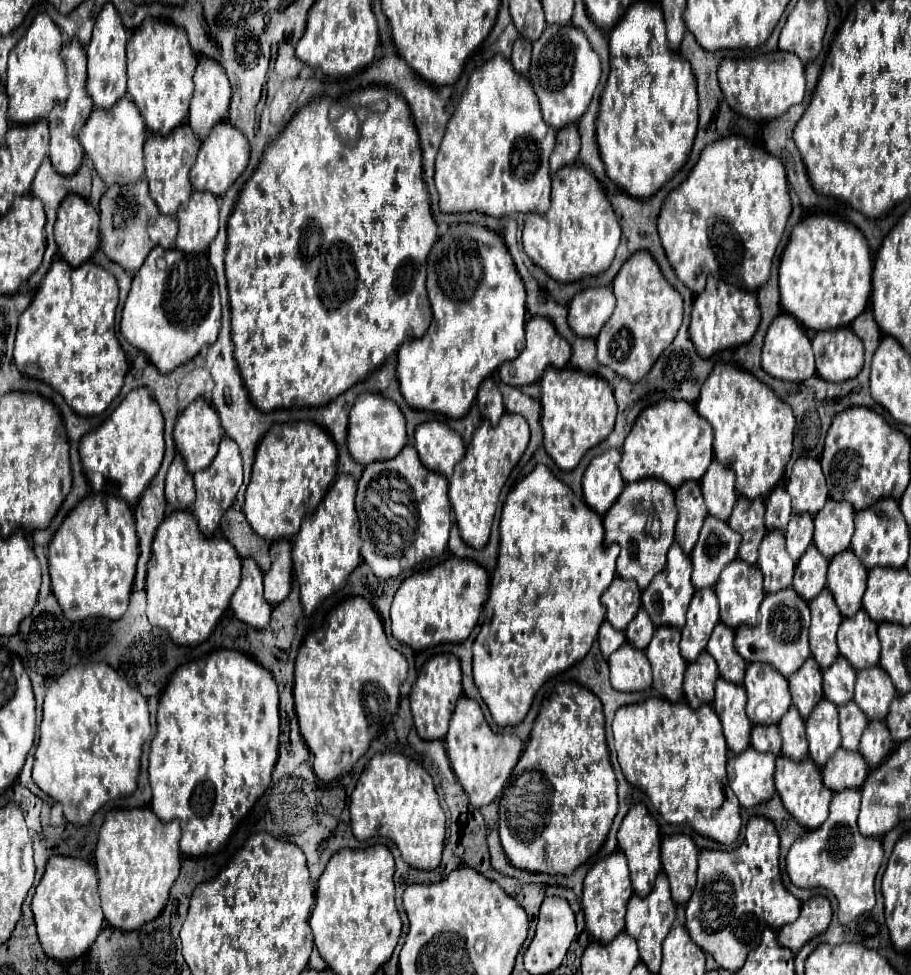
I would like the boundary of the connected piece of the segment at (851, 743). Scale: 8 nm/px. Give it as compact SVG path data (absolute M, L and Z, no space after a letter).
M849 702L845 706L839 708L839 728L841 728L841 736L843 742L841 746L847 750L857 750L859 748L859 740L863 730L867 728L869 720L863 712L859 712L859 706L855 702Z

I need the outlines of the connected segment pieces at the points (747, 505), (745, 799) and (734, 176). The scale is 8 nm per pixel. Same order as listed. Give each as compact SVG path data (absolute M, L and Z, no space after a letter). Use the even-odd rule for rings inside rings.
M741 496L733 508L733 514L729 518L729 526L739 532L741 544L739 544L739 558L747 564L757 562L757 552L763 536L767 534L767 528L763 524L765 514L765 500L763 498L745 498Z
M747 748L741 754L733 754L727 762L727 778L729 786L739 798L743 808L757 806L773 798L775 782L775 760L771 752L757 752L755 748Z
M727 136L709 144L701 152L701 158L689 172L687 180L667 196L659 214L659 238L675 274L691 292L703 292L709 274L747 292L757 292L757 288L761 288L771 276L773 254L785 232L789 216L791 198L785 168L779 158L771 156L759 146L749 144L741 136Z

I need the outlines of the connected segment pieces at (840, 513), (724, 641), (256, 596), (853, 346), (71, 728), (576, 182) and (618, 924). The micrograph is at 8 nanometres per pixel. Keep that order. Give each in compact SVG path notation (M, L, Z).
M827 500L821 512L815 514L813 544L829 560L849 548L851 536L855 532L853 516L855 510L851 504L835 502L835 500Z
M719 622L711 634L707 652L715 658L723 680L729 680L733 684L743 684L743 672L747 668L747 662L735 652L733 638L735 638L735 630Z
M243 560L241 584L231 600L233 614L253 628L267 628L271 606L263 598L263 572L253 560Z
M851 328L817 332L813 338L817 374L827 382L845 382L863 368L863 342Z
M91 662L69 668L49 690L43 704L39 744L35 750L33 782L63 806L65 818L75 826L87 826L93 814L111 798L129 796L137 788L143 744L151 734L147 698L131 688L109 664Z
M571 164L553 174L549 210L543 216L529 214L525 218L525 228L523 228L525 254L533 260L533 264L543 268L557 282L575 282L587 276L603 274L611 266L611 260L615 258L619 238L621 238L621 226L611 208L611 202L607 200L605 192L601 190L601 184L595 180L591 170L583 168L583 164Z
M621 850L603 858L601 862L597 862L587 872L585 884L583 884L581 904L583 904L583 912L585 912L585 926L595 940L607 944L619 932L623 932L623 928L625 928L625 906L627 906L627 900L631 896L633 896L633 886L629 880L627 858L623 856Z

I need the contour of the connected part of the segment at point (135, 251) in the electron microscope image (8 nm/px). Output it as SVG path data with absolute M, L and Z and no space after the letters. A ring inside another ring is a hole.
M141 180L133 186L109 186L105 196L101 198L101 250L113 262L117 262L127 272L135 274L145 262L147 254L155 248L173 248L177 236L177 220L175 216L165 216L157 210L155 202L149 196L147 182Z

